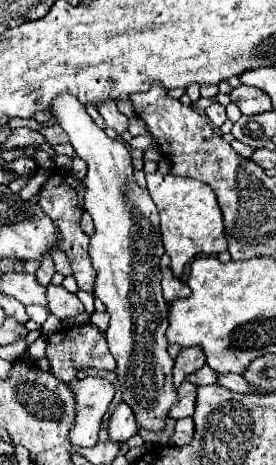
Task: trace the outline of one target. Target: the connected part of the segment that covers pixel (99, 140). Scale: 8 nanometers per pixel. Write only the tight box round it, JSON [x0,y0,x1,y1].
[51,97,177,431]

